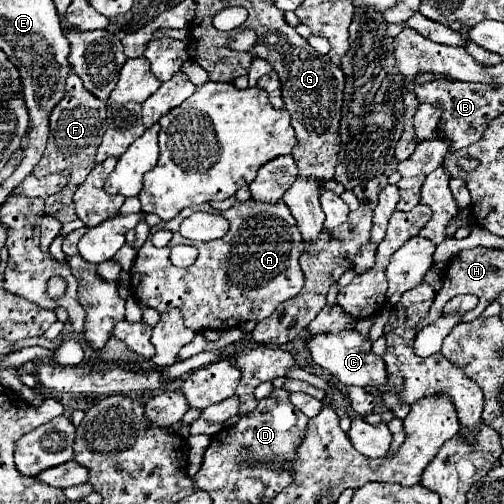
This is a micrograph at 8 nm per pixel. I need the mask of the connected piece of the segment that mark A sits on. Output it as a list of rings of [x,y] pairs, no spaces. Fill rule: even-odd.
[[[247,200],[243,204],[237,202],[233,208],[223,212],[223,216],[231,224],[229,232],[221,240],[213,240],[213,242],[193,242],[193,240],[187,240],[179,234],[179,224],[187,216],[191,216],[193,212],[195,212],[193,208],[187,208],[177,218],[173,218],[169,222],[159,222],[157,226],[151,228],[151,234],[155,234],[157,230],[171,230],[173,232],[173,240],[165,248],[155,248],[151,244],[151,240],[147,240],[141,246],[141,250],[137,252],[135,264],[129,270],[129,274],[131,274],[131,294],[135,296],[135,300],[143,308],[153,308],[159,314],[169,312],[171,308],[179,308],[181,314],[183,314],[185,326],[195,330],[195,332],[207,330],[207,328],[229,330],[229,328],[237,328],[241,322],[249,322],[249,320],[261,322],[263,318],[271,316],[281,302],[299,294],[299,290],[303,288],[303,272],[301,272],[301,266],[299,266],[301,238],[299,238],[297,226],[295,226],[295,218],[291,218],[291,212],[287,210],[285,202],[277,202],[277,204],[271,204],[271,206],[255,202],[255,200]],[[177,244],[189,244],[189,246],[195,246],[199,250],[199,258],[195,260],[193,266],[175,268],[171,264],[169,252]]]

